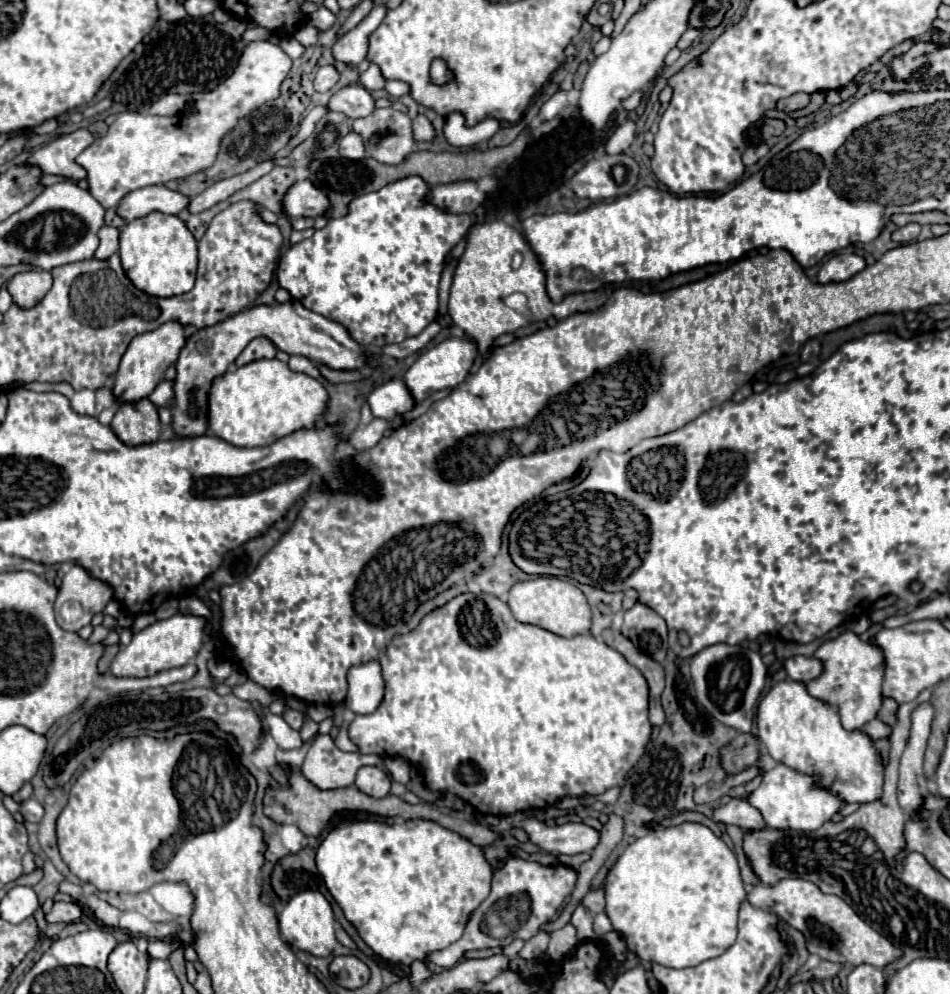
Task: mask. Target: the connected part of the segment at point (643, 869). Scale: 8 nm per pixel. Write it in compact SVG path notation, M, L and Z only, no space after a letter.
M694 822L654 828L632 842L608 872L604 894L612 928L624 938L628 950L642 960L668 968L698 966L704 960L724 954L736 940L738 908L746 898L734 852L710 828Z

